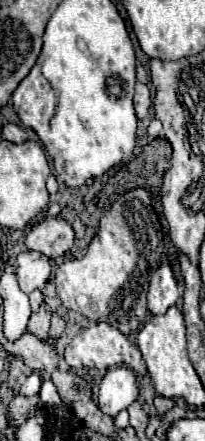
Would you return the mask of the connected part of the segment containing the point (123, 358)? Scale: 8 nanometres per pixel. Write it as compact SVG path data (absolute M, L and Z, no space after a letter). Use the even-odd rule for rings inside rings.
M98 321L92 327L82 329L70 343L68 343L68 365L72 369L76 367L96 367L96 369L106 369L112 365L126 365L130 367L136 375L146 375L146 365L142 361L142 355L138 347L134 347L126 335L118 329L114 329L106 321Z

